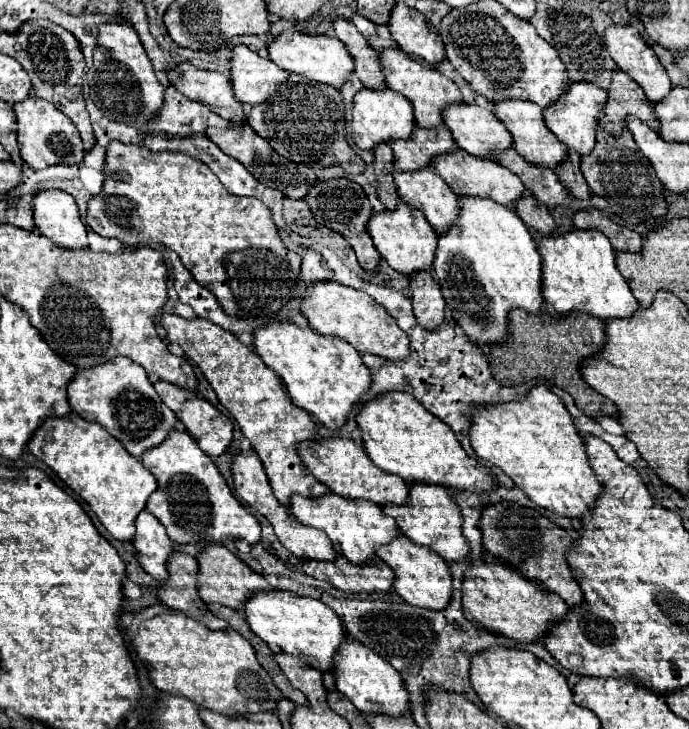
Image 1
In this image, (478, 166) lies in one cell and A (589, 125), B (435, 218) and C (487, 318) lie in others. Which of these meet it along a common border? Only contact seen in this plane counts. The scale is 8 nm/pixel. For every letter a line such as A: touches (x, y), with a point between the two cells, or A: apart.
A: apart
B: touches (444, 181)
C: touches (487, 197)

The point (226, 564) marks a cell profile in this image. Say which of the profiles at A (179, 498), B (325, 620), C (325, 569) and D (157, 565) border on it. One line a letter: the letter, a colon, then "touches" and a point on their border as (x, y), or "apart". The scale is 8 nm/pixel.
A: touches (211, 543)
B: touches (252, 593)
C: apart
D: apart

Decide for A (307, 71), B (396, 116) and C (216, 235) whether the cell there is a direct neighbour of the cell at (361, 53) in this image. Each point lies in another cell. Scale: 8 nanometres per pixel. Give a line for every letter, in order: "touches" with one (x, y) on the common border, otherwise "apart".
A: touches (346, 50)
B: touches (373, 88)
C: apart

